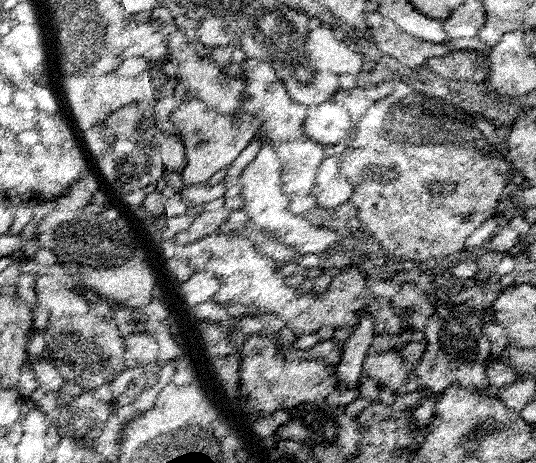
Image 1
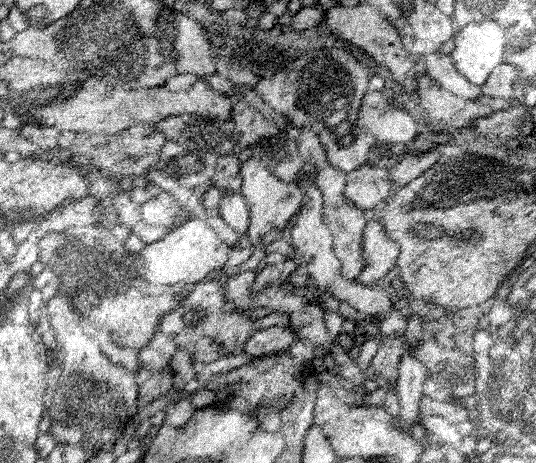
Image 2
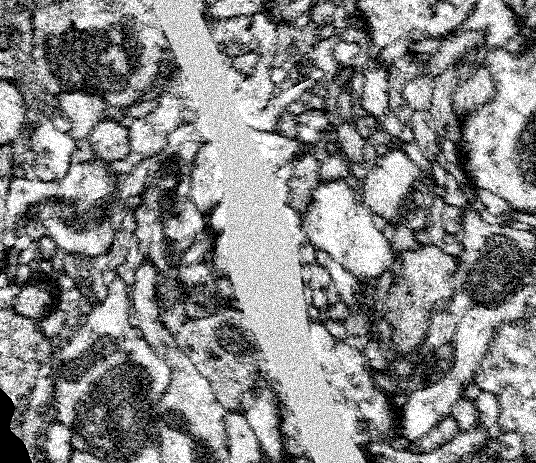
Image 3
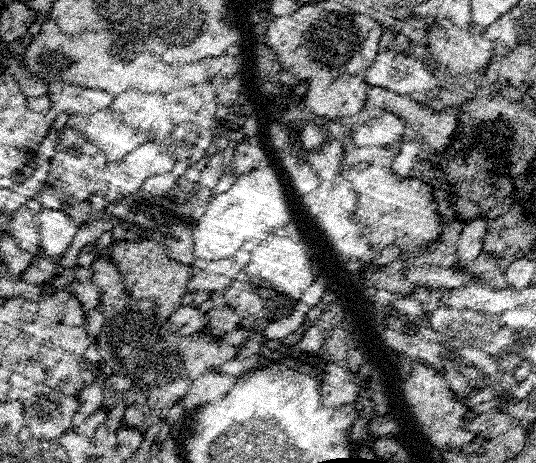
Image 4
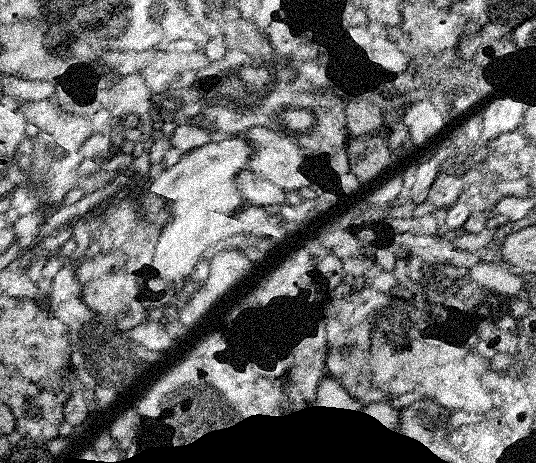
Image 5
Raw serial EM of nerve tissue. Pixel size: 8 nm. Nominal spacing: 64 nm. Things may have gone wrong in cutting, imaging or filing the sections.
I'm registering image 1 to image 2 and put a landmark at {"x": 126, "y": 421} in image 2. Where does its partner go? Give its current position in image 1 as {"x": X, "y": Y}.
{"x": 115, "y": 376}

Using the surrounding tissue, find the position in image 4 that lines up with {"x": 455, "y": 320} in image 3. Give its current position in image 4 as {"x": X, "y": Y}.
{"x": 110, "y": 291}

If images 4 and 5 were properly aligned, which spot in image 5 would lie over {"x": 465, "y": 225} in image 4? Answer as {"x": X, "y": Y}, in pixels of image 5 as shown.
{"x": 414, "y": 180}

